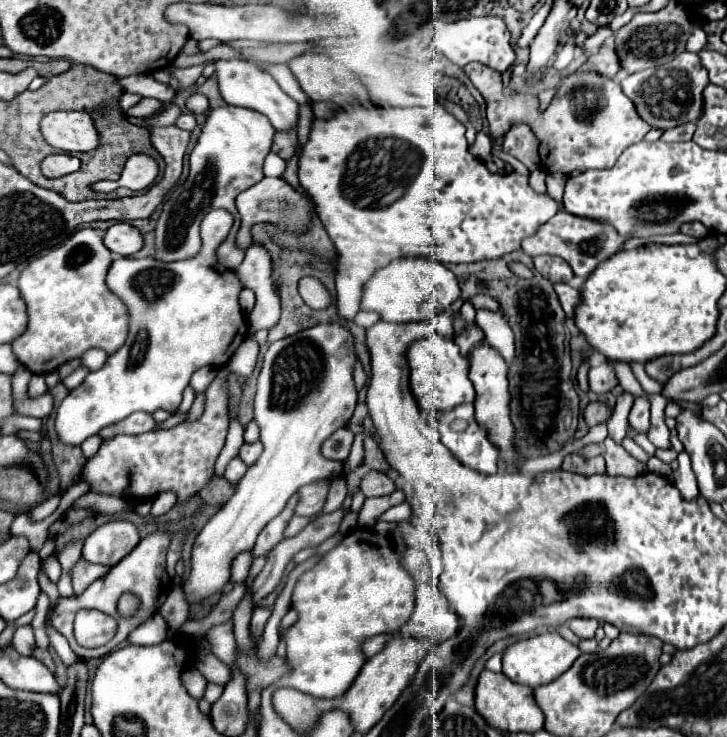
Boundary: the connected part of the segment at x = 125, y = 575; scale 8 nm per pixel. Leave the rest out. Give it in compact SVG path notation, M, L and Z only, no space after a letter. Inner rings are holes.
M167 532L149 534L147 538L143 538L143 540L135 546L135 550L133 550L131 554L127 554L119 564L115 564L115 566L109 570L107 578L101 578L99 582L93 582L78 598L73 596L59 599L55 607L55 616L53 616L53 610L51 610L49 624L55 626L55 630L61 632L61 634L69 640L73 652L77 652L83 660L103 658L103 656L109 654L117 644L121 644L139 624L143 624L143 622L149 620L153 614L157 614L157 610L161 608L161 604L167 600L167 596L169 596L169 592L171 592L171 578L169 578L169 574L167 574L167 570L165 570L165 554L167 554L169 542L171 542L171 536L169 536ZM125 592L137 596L137 600L139 600L137 612L135 612L133 616L129 616L129 618L125 618L125 616L121 616L121 614L117 612L117 600L119 600L121 594L125 594ZM85 608L101 610L103 614L113 616L113 618L117 620L117 624L119 624L119 630L117 630L115 638L111 638L105 646L95 648L95 650L81 648L81 646L75 642L75 638L73 638L73 620L75 620L75 614L77 614L79 610L85 610Z

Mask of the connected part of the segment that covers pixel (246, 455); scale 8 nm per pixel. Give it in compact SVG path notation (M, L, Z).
M260 440L251 444L244 443L239 450L239 457L247 466L251 466L258 460L262 451L263 445Z

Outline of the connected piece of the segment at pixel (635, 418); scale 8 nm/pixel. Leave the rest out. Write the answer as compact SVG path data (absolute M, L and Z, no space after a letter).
M637 398L631 414L629 414L629 426L635 434L647 434L649 432L649 402L645 398Z

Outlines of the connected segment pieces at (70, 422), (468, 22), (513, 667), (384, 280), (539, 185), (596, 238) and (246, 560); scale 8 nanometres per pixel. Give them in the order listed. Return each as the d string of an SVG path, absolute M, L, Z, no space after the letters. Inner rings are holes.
M213 210L201 222L201 238L203 248L201 254L193 260L181 262L163 262L155 258L117 258L113 260L107 286L113 294L123 298L127 308L131 310L129 336L127 342L107 358L105 366L97 372L89 372L83 384L69 392L57 409L55 430L63 444L81 446L89 436L99 434L101 428L111 426L129 414L143 410L155 412L163 408L167 412L177 412L181 404L181 394L191 380L191 374L201 366L223 366L231 360L235 350L247 336L247 320L239 306L239 292L243 290L235 272L223 268L215 260L215 250L227 238L231 230L231 214L225 210Z
M477 16L477 18L465 18L465 20L455 20L455 22L435 22L431 26L431 42L437 50L441 50L445 56L457 56L459 58L449 58L457 66L465 66L467 62L483 62L499 72L507 72L513 62L515 62L515 50L509 44L509 30L503 22L501 16ZM475 46L475 50L471 50Z
M545 632L527 640L521 640L513 646L509 646L503 654L503 674L511 678L513 682L537 688L541 684L549 684L555 678L559 678L563 672L567 672L573 662L579 658L579 648L565 638L561 638L557 632Z
M399 258L399 262L391 262L391 266L375 272L367 282L361 310L375 310L387 322L421 322L445 312L459 296L457 276L447 266L427 258Z
M537 169L530 173L530 186L538 193L546 193L546 172L543 169Z
M559 210L549 222L545 222L539 230L539 234L527 238L521 246L521 250L525 254L539 256L539 254L553 254L553 256L561 256L563 260L569 262L573 274L581 280L585 280L599 262L607 260L609 256L613 256L625 242L627 238L619 238L619 234L615 234L615 230L611 230L611 226L603 224L603 222L595 222L595 220L585 220L579 216L573 216L565 210Z
M243 552L236 556L231 565L231 582L233 584L239 584L247 578L251 562L253 562L251 552Z

